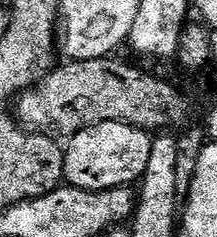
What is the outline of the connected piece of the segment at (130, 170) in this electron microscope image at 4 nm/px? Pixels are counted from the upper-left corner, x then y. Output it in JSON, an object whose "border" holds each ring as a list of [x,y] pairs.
{"border":[[[98,123],[67,142],[64,149],[64,181],[86,191],[123,189],[139,182],[150,160],[152,137],[145,130],[126,123]]]}

